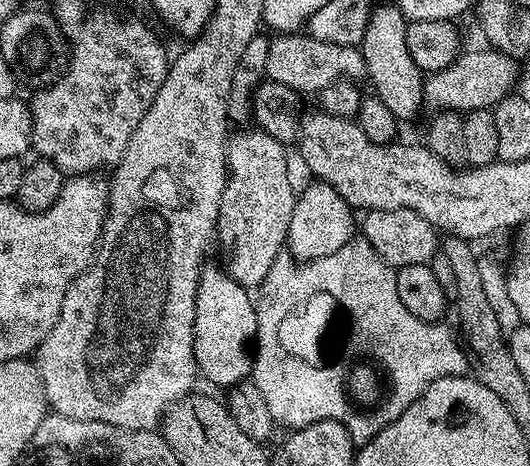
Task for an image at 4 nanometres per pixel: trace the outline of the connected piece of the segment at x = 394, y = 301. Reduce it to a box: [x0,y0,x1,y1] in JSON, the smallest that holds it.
[250,239,470,443]

